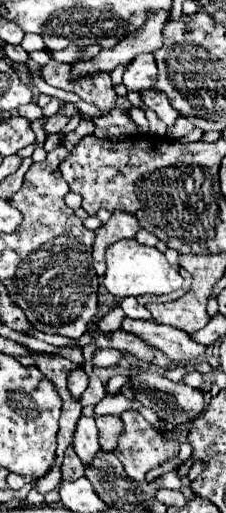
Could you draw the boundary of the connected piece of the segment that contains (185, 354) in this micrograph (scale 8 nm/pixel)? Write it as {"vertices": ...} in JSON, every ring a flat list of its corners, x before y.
{"vertices":[[125,317,121,329,139,337,145,345,163,351,175,365,177,363,195,363,205,357,205,347,195,343,185,331,177,331,175,327,165,327,155,321,141,321]]}

